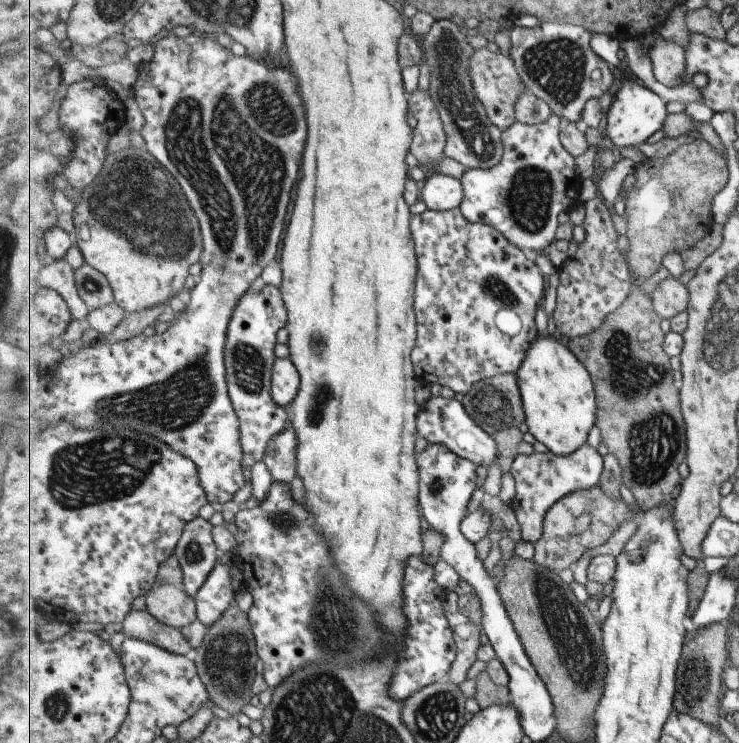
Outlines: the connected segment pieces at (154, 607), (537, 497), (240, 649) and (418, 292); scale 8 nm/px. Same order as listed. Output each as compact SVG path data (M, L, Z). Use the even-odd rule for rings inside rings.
M156 584L145 596L145 604L145 610L177 630L191 626L198 619L195 598L182 586Z
M588 444L575 450L569 456L559 456L551 451L534 452L531 455L517 455L510 470L515 480L516 493L511 501L520 525L521 538L534 545L543 538L543 525L547 511L568 494L593 488L599 484L603 474L603 456Z
M233 604L223 618L208 629L203 644L193 654L199 676L205 683L210 698L215 705L231 714L231 717L242 718L242 708L249 705L253 698L250 688L254 681L252 677L257 672L259 655L255 634L251 628L249 613Z
M460 207L448 211L436 211L427 208L422 213L415 215L413 220L413 238L415 238L416 253L418 258L418 274L415 280L415 312L418 318L418 340L415 345L415 370L419 378L428 384L448 386L455 393L466 395L478 382L500 374L517 373L527 356L527 350L537 340L537 326L535 316L539 304L545 296L545 278L541 269L531 258L527 258L524 250L511 242L507 236L487 223L473 223L465 218Z

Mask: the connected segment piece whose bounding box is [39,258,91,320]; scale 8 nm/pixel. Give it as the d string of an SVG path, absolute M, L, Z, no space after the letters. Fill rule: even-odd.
M64 259L46 260L39 282L47 288L56 290L67 301L74 320L87 320L91 310L79 294L76 270Z

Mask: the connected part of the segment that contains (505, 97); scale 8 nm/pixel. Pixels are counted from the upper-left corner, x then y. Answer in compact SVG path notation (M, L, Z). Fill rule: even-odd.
M487 47L475 49L475 54L471 56L469 74L471 74L471 80L473 80L475 94L481 100L481 104L485 106L491 122L502 131L513 126L517 122L516 102L519 97L528 92L513 57L504 52L497 54Z

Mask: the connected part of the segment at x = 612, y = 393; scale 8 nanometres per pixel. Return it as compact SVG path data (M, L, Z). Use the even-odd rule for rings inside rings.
M636 282L632 286L632 290L629 294L629 298L605 318L605 322L595 332L590 335L577 336L569 340L568 346L577 354L577 358L587 366L587 370L590 371L592 378L594 379L594 388L596 390L596 397L598 398L598 418L596 426L601 432L601 441L608 449L608 452L613 454L618 460L622 468L622 478L624 484L632 491L634 498L637 500L637 504L641 506L644 512L652 509L653 507L660 506L664 501L674 499L677 494L679 486L683 481L681 474L679 474L679 466L683 462L687 461L687 424L685 422L684 414L682 411L682 402L680 396L680 389L675 384L675 370L671 366L671 356L667 354L666 350L666 333L661 330L662 316L655 310L652 296L642 292L639 289L639 284Z

